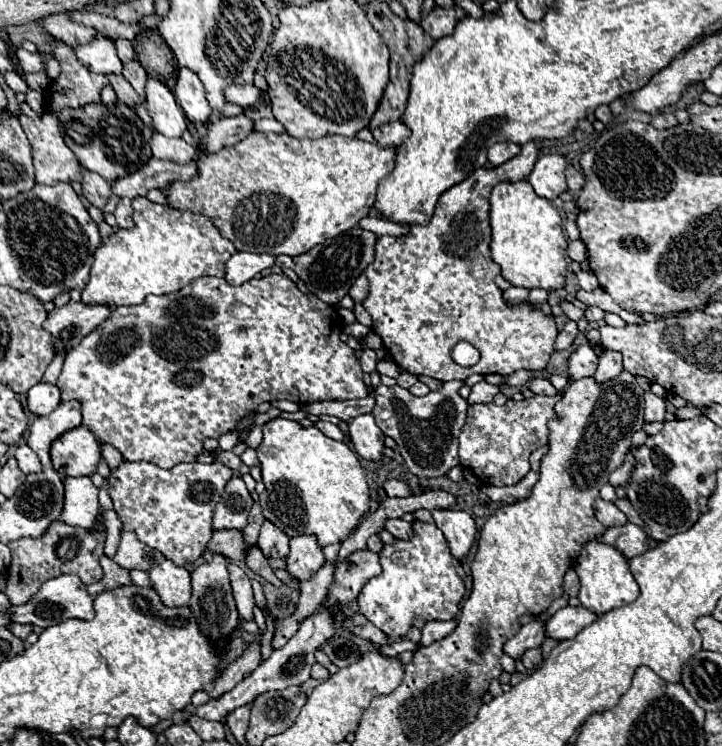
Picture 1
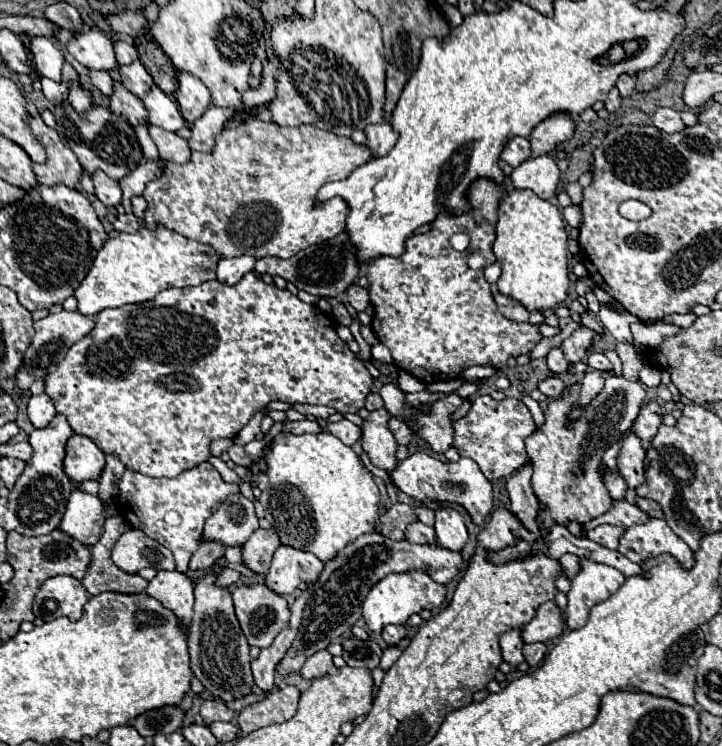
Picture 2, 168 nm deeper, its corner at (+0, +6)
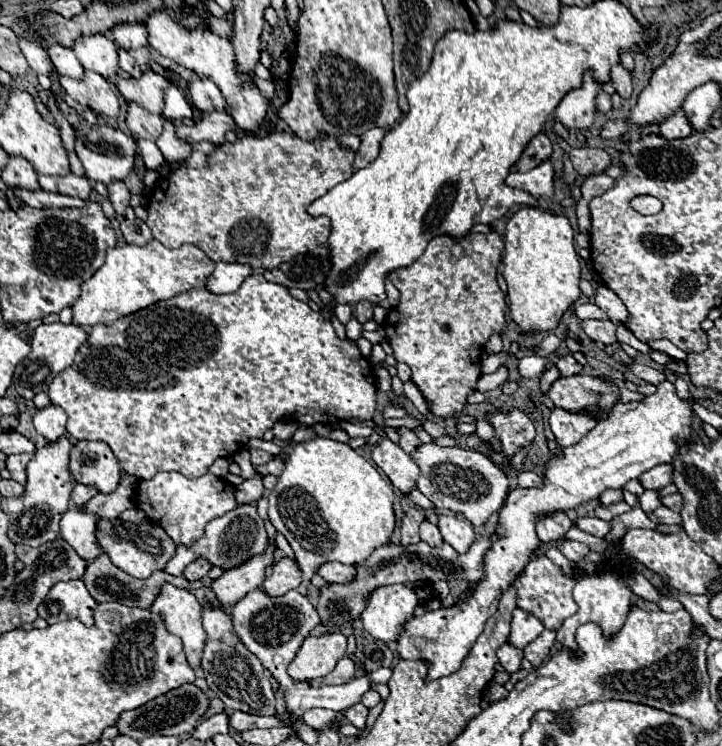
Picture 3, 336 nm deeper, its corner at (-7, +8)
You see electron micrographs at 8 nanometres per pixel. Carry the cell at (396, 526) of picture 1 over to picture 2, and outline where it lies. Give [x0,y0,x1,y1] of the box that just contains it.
[406,521,436,545]

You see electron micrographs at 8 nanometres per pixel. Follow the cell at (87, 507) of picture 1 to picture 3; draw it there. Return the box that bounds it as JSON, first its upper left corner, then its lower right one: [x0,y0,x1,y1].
[59,507,103,561]

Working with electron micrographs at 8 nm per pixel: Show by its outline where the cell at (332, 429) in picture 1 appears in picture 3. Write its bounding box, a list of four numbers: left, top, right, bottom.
[235,475,265,505]

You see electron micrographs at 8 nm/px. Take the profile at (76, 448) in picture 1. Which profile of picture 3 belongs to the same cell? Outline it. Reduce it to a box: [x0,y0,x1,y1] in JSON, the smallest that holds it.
[71,441,123,493]

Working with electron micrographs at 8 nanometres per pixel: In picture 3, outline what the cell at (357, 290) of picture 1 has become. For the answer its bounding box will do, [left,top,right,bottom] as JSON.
[355,301,373,325]

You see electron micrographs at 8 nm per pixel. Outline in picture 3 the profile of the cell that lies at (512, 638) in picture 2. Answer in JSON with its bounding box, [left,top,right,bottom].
[497,643,523,673]

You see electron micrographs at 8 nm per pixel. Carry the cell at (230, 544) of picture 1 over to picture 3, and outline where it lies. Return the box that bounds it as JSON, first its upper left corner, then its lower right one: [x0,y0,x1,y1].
[183,559,211,581]

